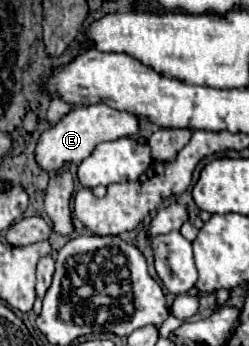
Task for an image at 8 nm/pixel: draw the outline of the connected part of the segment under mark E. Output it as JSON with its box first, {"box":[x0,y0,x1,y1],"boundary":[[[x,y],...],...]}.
{"box":[34,104,138,172],"boundary":[[[106,104],[78,106],[70,110],[60,122],[50,126],[44,134],[40,134],[40,142],[36,142],[34,158],[42,170],[58,172],[66,164],[80,164],[84,158],[90,156],[96,144],[106,140],[118,140],[124,136],[136,136],[136,132],[138,132],[138,118],[130,112],[120,112]]]}

